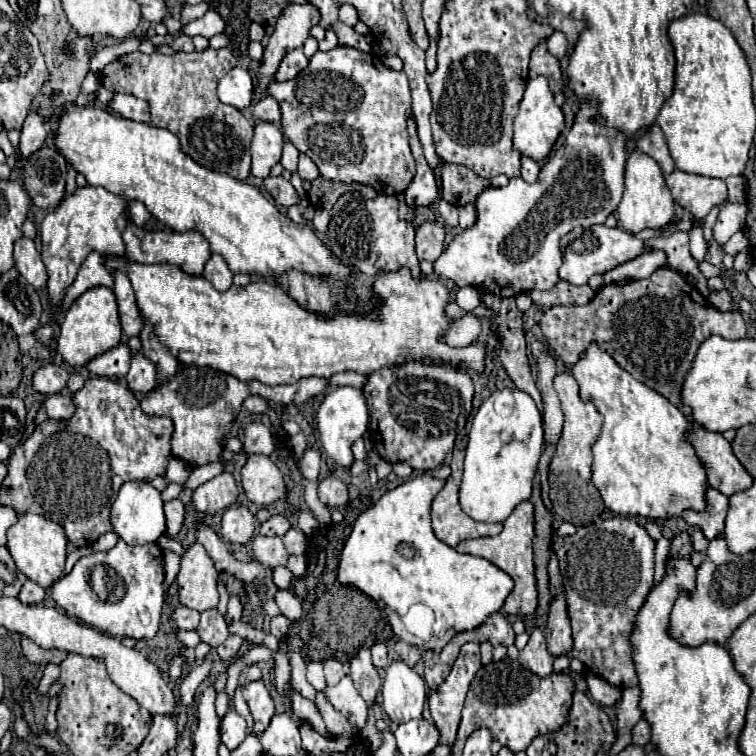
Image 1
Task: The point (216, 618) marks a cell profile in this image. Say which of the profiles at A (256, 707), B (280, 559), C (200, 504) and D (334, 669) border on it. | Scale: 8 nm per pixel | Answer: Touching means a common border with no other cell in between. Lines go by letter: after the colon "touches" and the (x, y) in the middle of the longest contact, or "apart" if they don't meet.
A: apart
B: apart
C: apart
D: apart

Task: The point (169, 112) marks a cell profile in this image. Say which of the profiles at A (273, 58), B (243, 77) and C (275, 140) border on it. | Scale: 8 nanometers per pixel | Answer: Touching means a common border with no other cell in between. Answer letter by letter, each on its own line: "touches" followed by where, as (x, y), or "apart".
A: apart
B: touches (218, 96)
C: touches (249, 148)

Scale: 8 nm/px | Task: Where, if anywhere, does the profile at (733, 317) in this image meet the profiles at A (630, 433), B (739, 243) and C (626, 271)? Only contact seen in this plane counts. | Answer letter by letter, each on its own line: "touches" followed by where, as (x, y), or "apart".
A: touches (630, 375)
B: apart
C: touches (636, 279)

